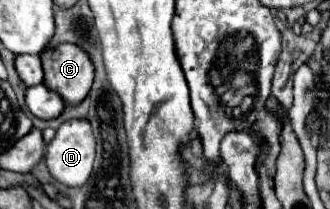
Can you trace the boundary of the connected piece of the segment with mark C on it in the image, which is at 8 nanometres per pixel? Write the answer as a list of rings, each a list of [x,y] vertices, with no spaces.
[[[58,44],[42,52],[44,86],[58,92],[66,104],[80,104],[90,92],[94,64],[86,50],[74,44]]]

